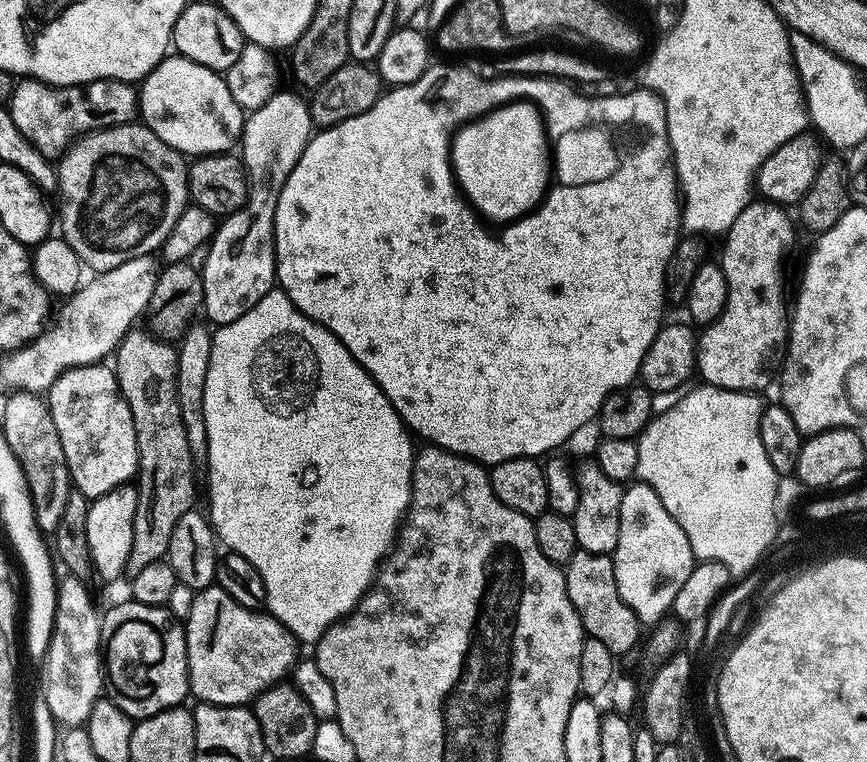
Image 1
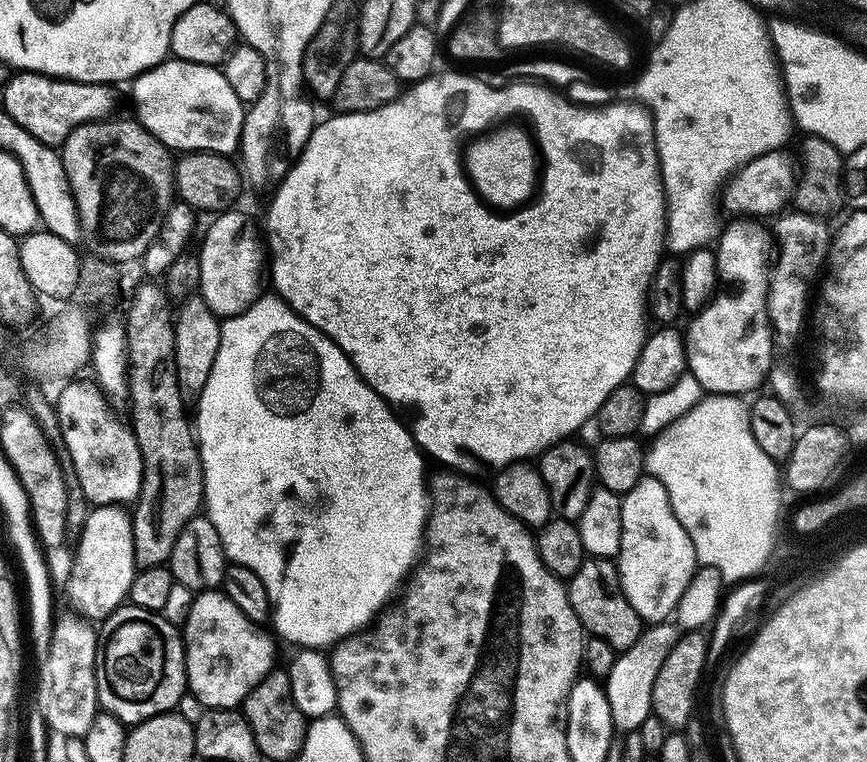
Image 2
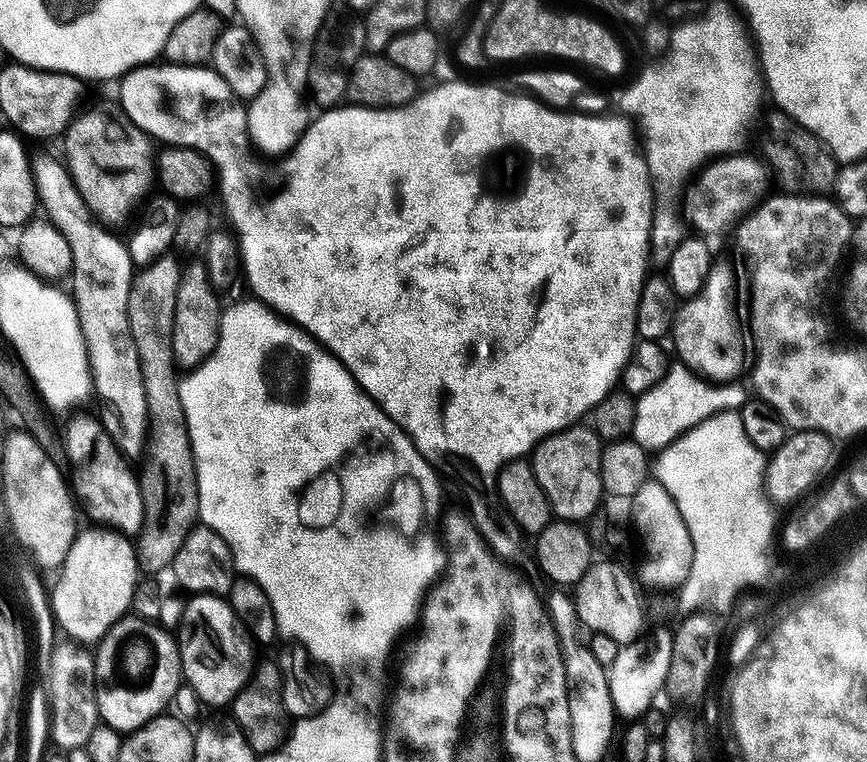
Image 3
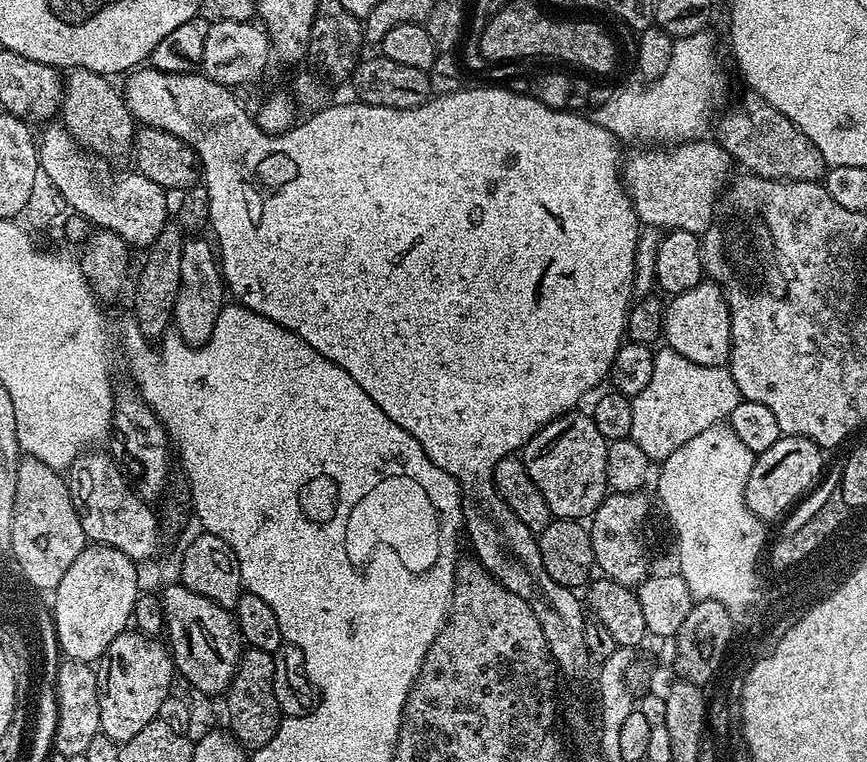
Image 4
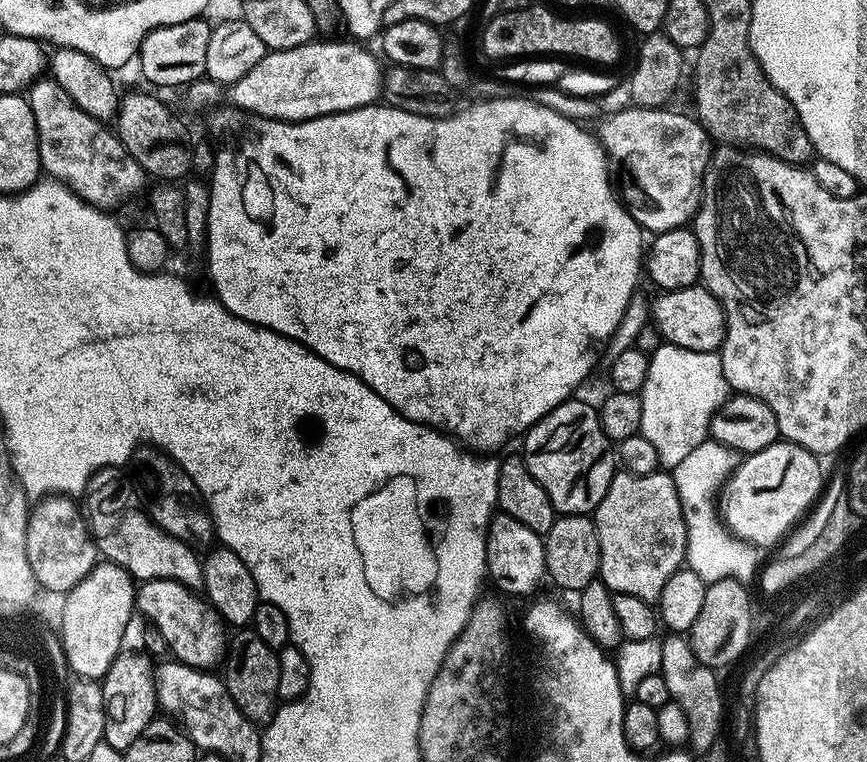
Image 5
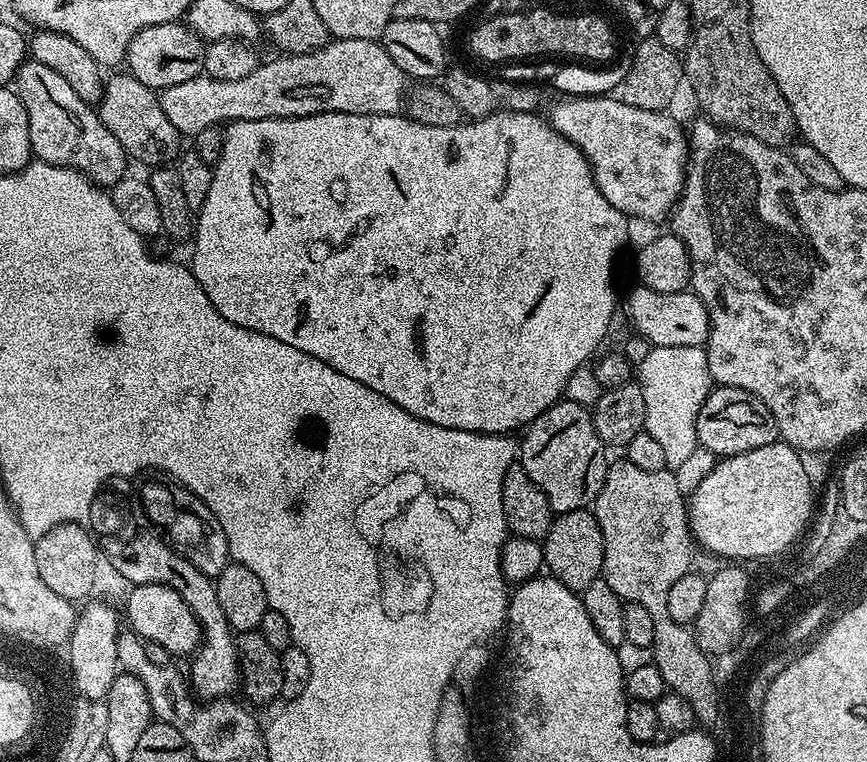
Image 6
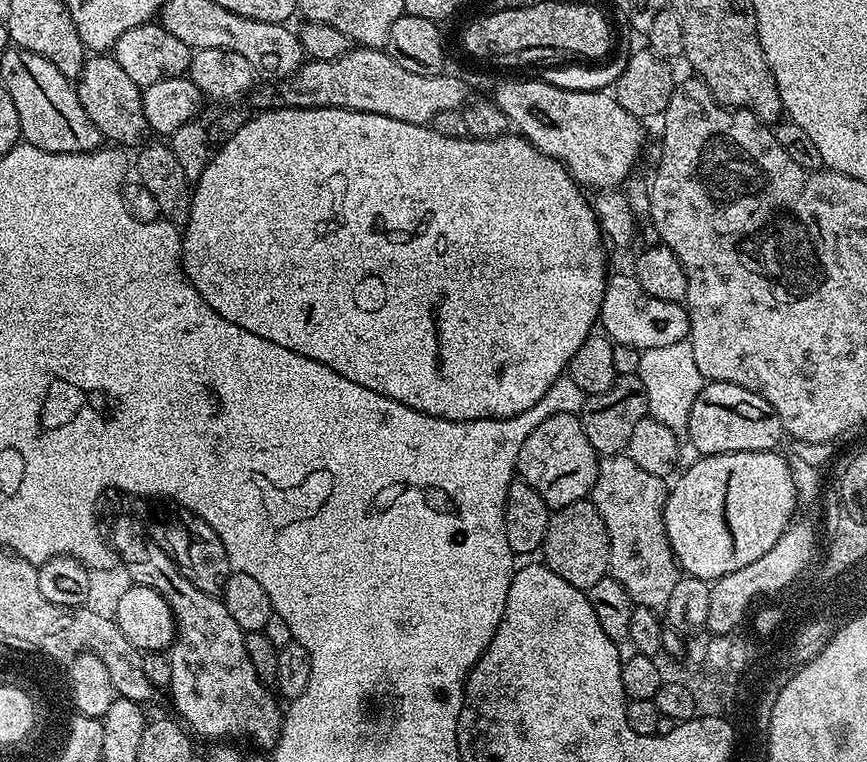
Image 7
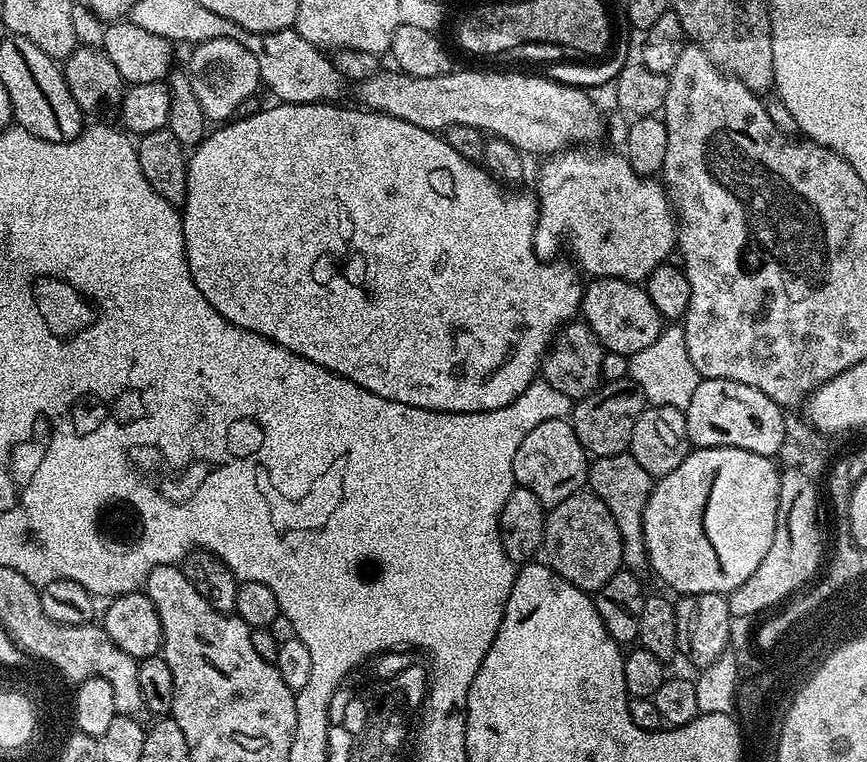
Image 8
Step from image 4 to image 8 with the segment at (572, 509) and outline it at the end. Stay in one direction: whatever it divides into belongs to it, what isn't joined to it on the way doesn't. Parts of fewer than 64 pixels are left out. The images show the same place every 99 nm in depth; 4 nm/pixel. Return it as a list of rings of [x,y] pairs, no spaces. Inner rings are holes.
[[[567,419],[551,420],[542,422],[542,426],[534,426],[534,430],[522,438],[518,454],[514,454],[514,478],[517,485],[530,490],[545,506],[562,502],[570,498],[570,494],[581,491],[588,484],[589,467],[590,457],[582,442],[578,442]]]

